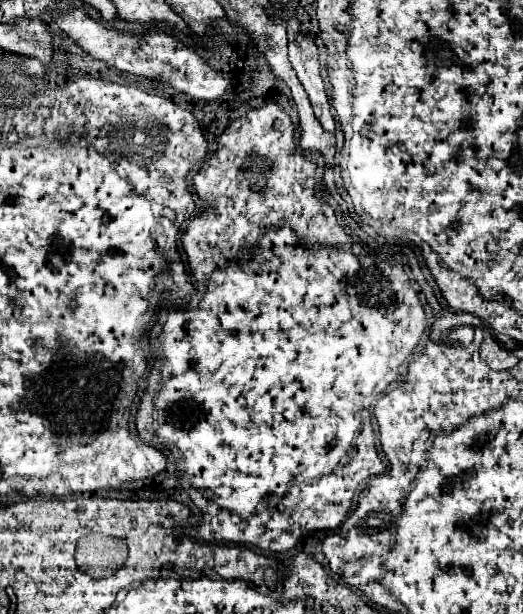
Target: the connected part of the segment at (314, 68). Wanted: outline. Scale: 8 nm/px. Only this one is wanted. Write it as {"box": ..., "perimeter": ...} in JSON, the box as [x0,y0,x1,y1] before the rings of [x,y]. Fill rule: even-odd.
{"box":[288,18,334,132],"perimeter":[[[290,18],[290,26],[288,26],[288,56],[290,62],[298,74],[300,84],[304,86],[304,90],[310,96],[312,108],[314,108],[314,116],[318,118],[318,122],[324,126],[324,130],[334,132],[334,118],[330,112],[330,100],[328,100],[328,92],[326,92],[326,84],[322,80],[320,74],[320,60],[318,60],[318,50],[316,44],[310,42],[308,38],[300,36],[296,32],[296,28],[300,28],[300,22],[296,18]]]}

